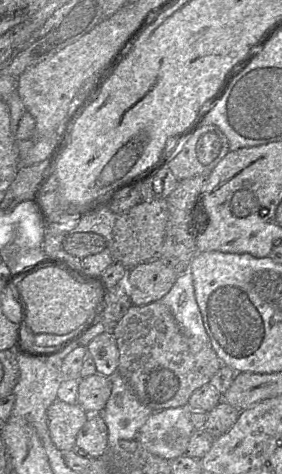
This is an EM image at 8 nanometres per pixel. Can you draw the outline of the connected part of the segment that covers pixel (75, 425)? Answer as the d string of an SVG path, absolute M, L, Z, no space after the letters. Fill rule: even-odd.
M56 399L47 410L47 424L52 442L62 453L76 447L76 437L89 414L78 404Z

